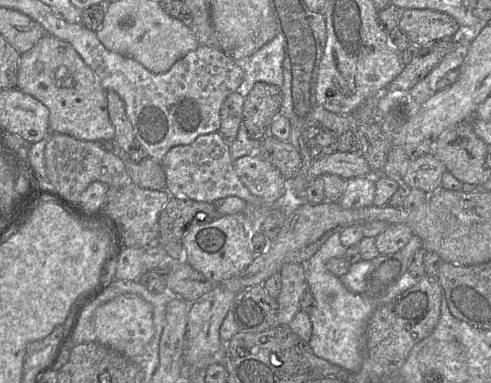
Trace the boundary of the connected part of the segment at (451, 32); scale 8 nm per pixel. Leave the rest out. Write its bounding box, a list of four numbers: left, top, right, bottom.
[398,9,464,47]

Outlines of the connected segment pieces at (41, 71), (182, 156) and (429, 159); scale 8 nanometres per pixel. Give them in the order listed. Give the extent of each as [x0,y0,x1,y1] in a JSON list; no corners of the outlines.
[[16,34,115,141],[160,132,277,208],[404,152,445,195]]

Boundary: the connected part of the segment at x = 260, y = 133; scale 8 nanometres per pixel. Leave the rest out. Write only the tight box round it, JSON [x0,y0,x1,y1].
[242,81,282,143]

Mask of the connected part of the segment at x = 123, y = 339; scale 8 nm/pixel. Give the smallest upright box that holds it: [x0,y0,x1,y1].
[94,295,154,359]

